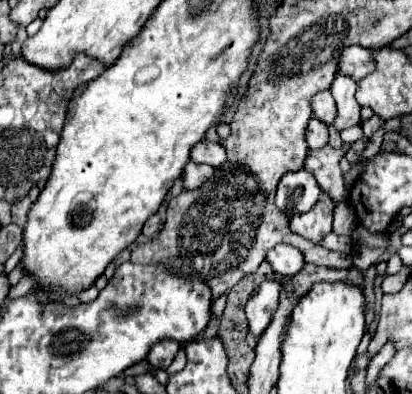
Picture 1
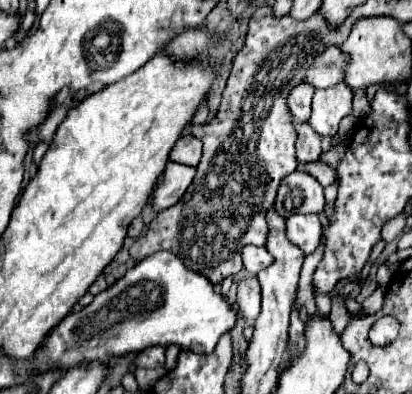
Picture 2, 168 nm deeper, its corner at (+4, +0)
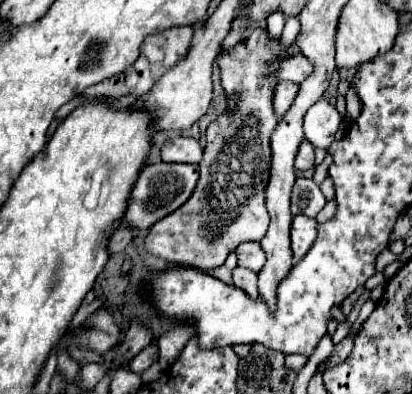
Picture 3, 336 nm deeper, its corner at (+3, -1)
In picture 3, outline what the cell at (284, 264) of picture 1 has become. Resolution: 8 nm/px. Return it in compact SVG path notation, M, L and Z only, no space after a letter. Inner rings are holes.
M241 243L237 249L237 261L239 261L239 267L247 267L251 271L261 271L263 263L265 263L265 253L261 249L259 243Z

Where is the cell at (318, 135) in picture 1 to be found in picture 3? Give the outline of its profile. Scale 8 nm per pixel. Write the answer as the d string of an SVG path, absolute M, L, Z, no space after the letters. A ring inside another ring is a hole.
M303 141L301 147L299 147L299 153L297 153L297 157L295 157L295 169L301 169L301 171L311 169L311 167L313 167L313 159L315 159L315 153L313 153L311 143Z

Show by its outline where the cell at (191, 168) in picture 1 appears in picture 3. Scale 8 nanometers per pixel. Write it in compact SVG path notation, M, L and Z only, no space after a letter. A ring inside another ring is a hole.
M145 163L143 169L139 171L139 181L135 181L129 201L127 201L127 211L123 213L123 223L131 229L149 229L153 227L159 219L167 217L175 209L179 209L193 193L195 185L199 179L199 167L191 163Z

